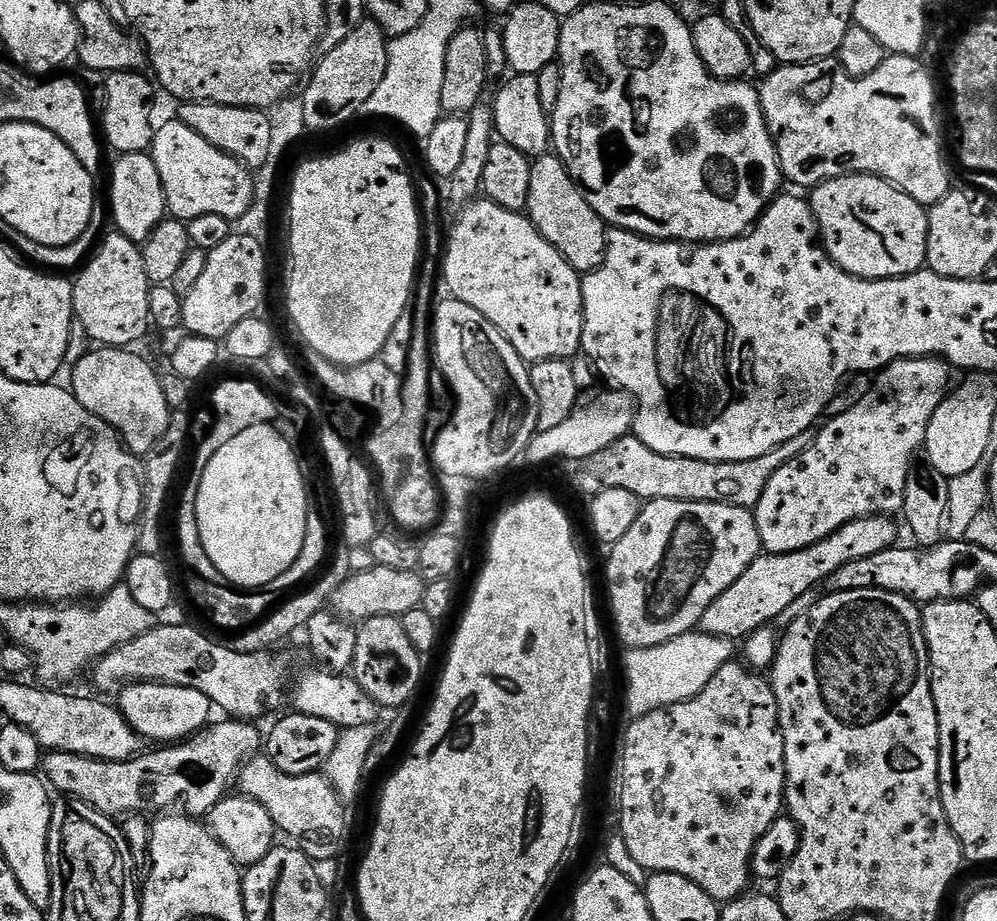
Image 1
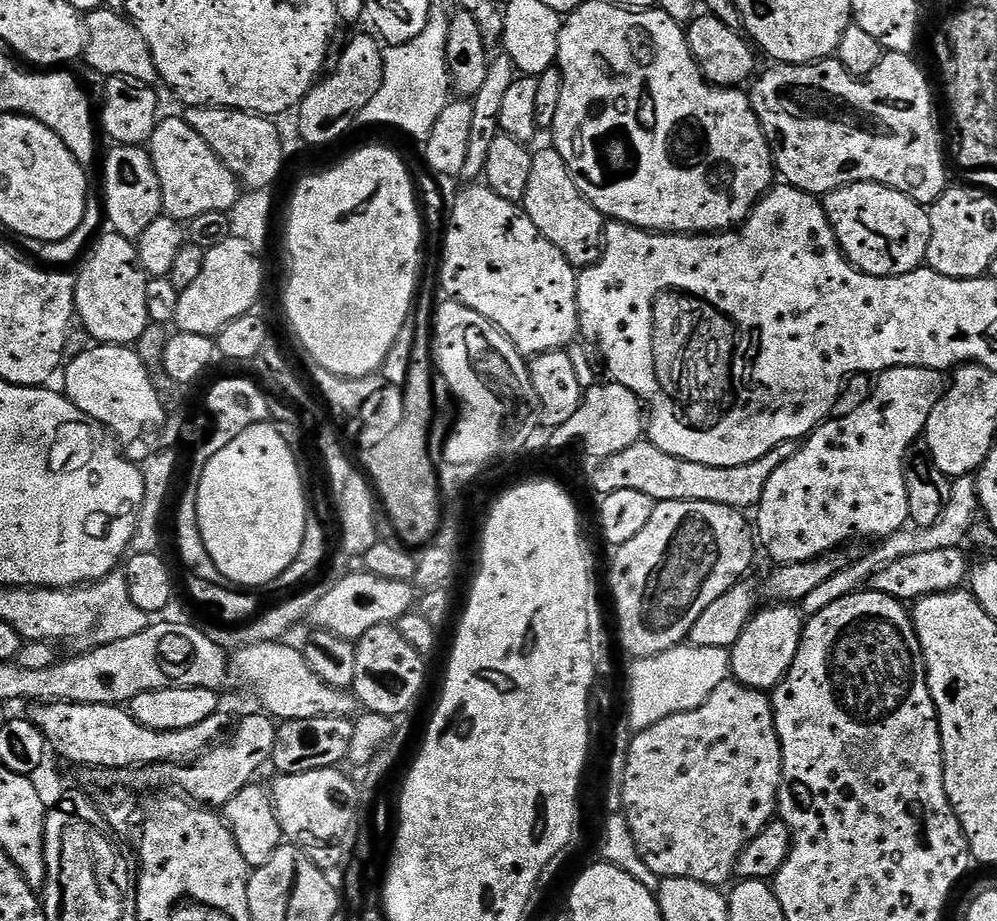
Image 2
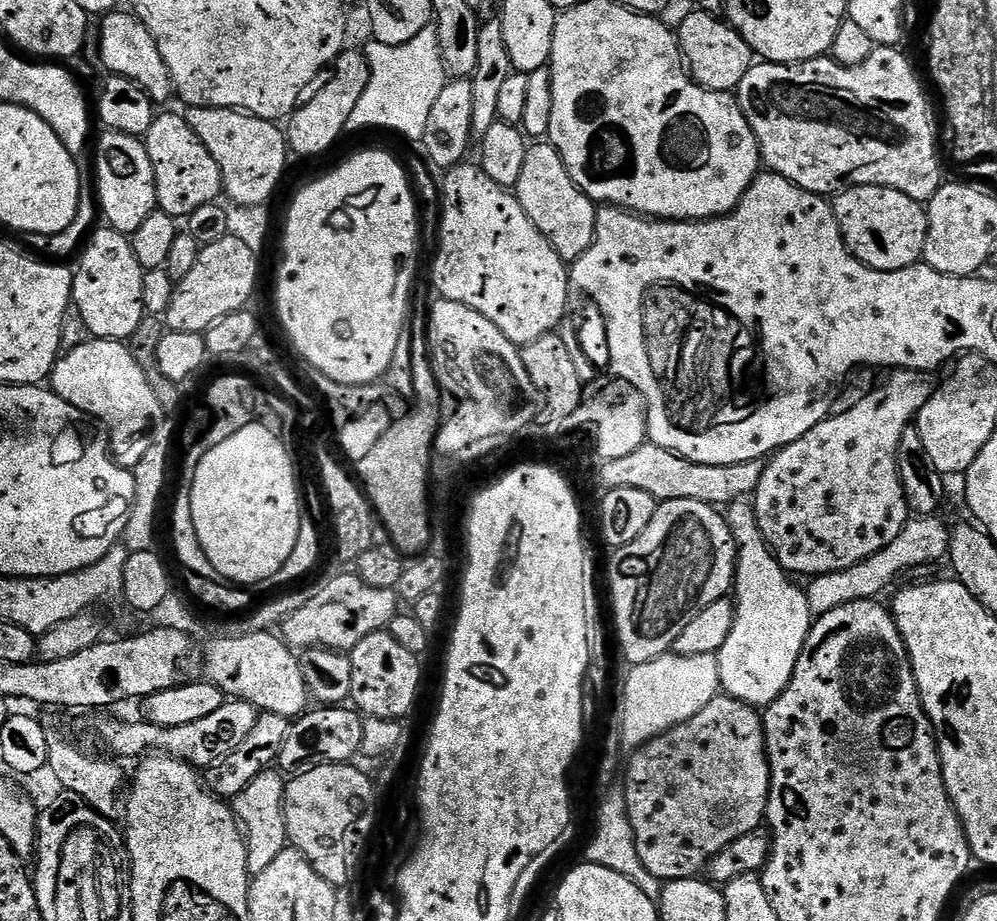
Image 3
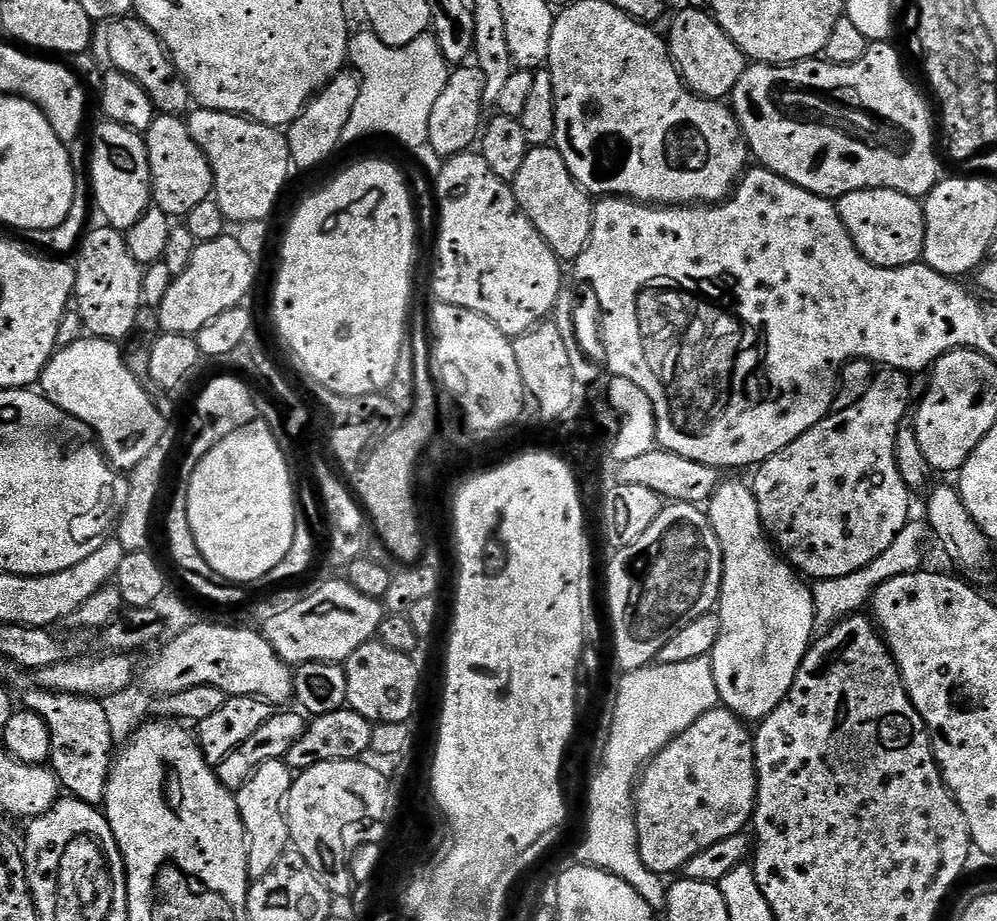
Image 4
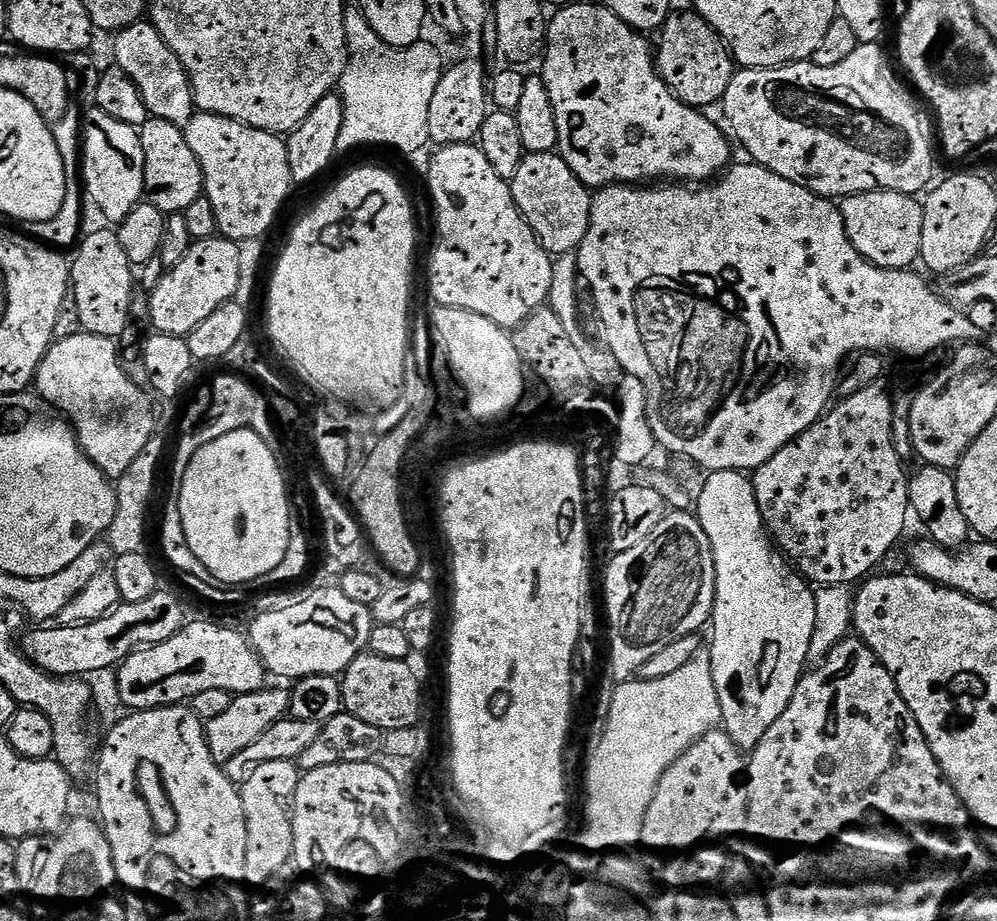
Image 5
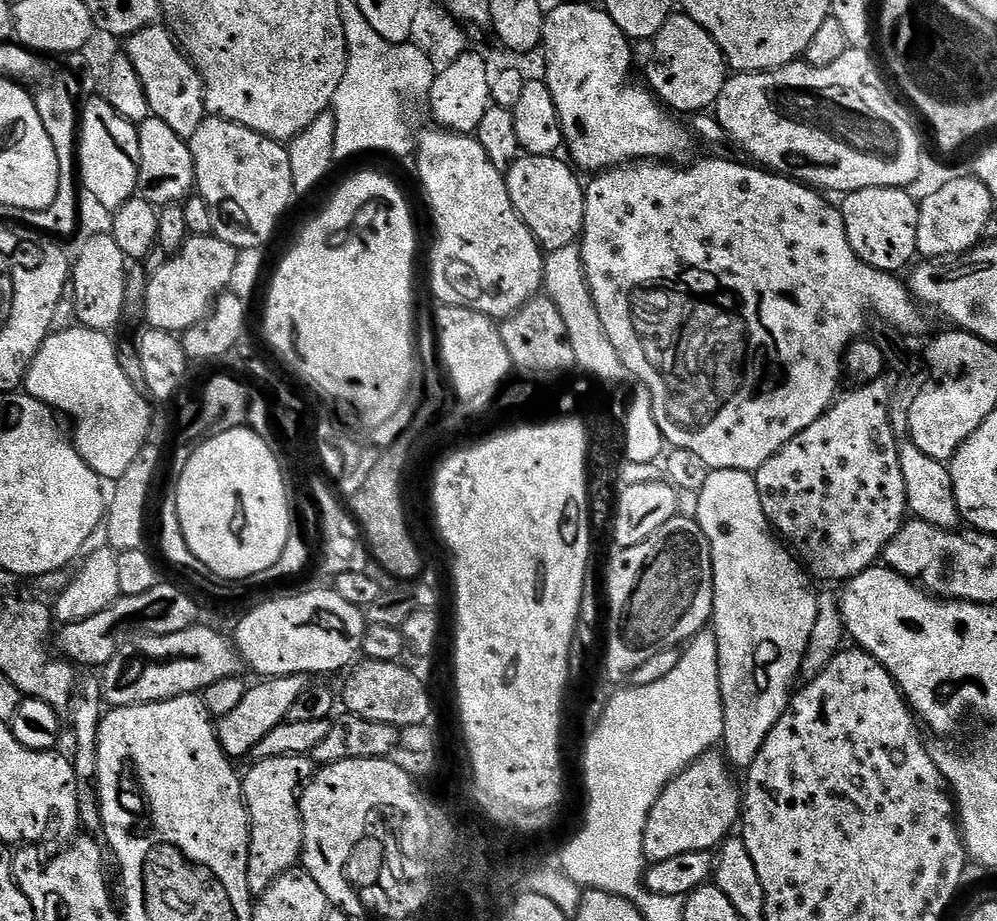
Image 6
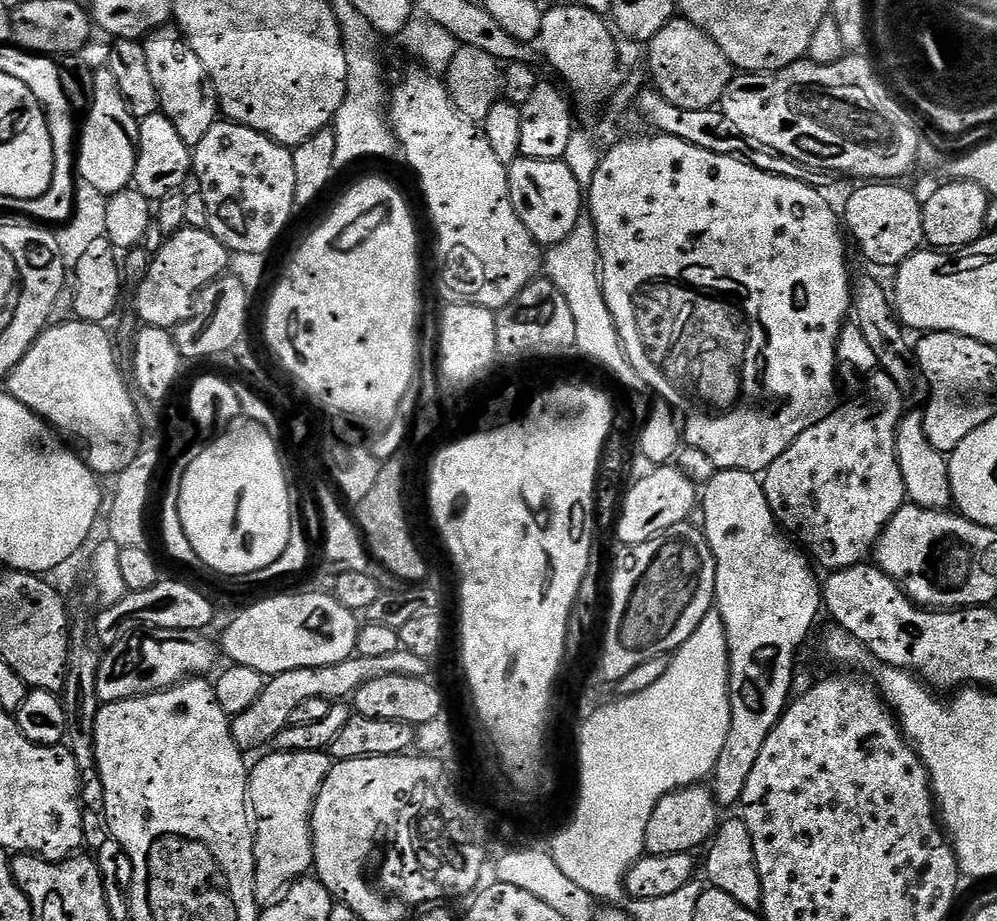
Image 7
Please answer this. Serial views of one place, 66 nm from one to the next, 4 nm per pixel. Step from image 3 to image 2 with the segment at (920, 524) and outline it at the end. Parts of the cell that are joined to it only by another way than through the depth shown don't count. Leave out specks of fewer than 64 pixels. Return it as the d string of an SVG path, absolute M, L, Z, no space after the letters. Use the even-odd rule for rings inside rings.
M960 476L957 477L951 486L950 498L947 500L947 504L944 507L943 514L938 522L935 523L934 527L930 528L920 528L916 525L909 525L904 529L900 529L896 531L894 534L885 537L879 544L881 544L874 552L868 553L864 558L856 561L854 560L852 563L836 575L832 575L830 578L826 580L826 582L822 582L820 586L815 588L800 601L800 610L803 615L809 616L814 613L818 613L825 609L826 606L830 606L831 602L837 601L838 598L846 597L850 593L857 591L864 583L880 568L882 565L888 565L890 562L897 561L898 558L904 558L909 554L922 554L923 551L933 551L940 549L950 549L957 548L962 544L962 540L966 540L968 536L968 531L971 529L973 518L975 512L979 511L979 496L977 494L976 482L972 476Z

